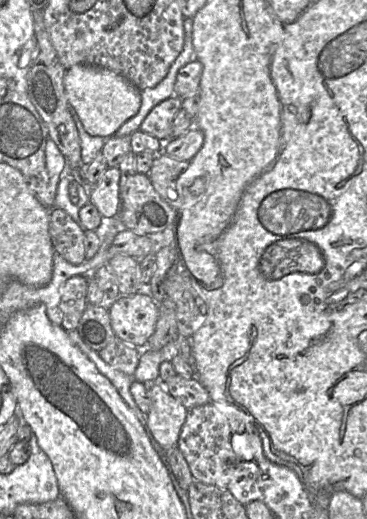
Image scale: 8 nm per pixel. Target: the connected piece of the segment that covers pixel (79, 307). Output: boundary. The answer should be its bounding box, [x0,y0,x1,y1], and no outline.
[60,276,89,331]

